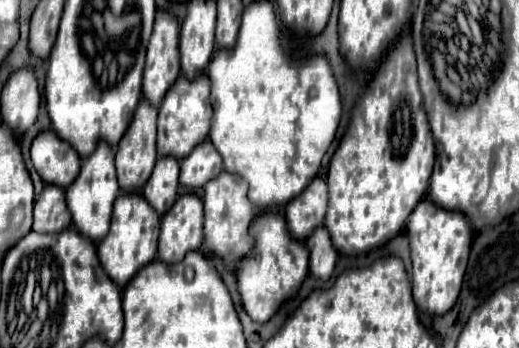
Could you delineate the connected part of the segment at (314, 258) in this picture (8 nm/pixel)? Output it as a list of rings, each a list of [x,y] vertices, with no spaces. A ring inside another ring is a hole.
[[[324,225],[314,229],[314,233],[306,239],[306,247],[310,251],[310,273],[326,281],[334,271],[338,253],[336,253]]]

